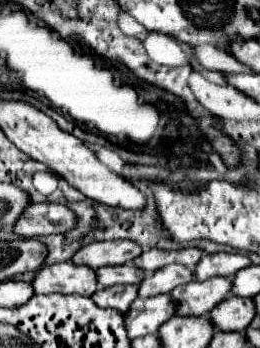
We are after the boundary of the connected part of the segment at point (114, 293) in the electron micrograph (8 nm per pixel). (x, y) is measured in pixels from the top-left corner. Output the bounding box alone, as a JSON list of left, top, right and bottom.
[91,285,139,313]

